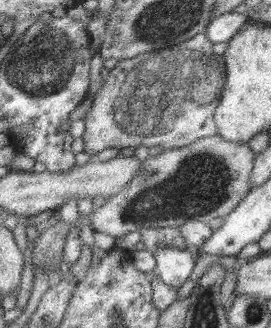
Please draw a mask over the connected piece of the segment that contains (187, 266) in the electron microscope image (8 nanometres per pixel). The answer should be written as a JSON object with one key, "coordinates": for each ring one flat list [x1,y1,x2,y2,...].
{"coordinates":[[163,247,154,253,155,272,167,286,178,289,188,278,195,265,185,250]]}

